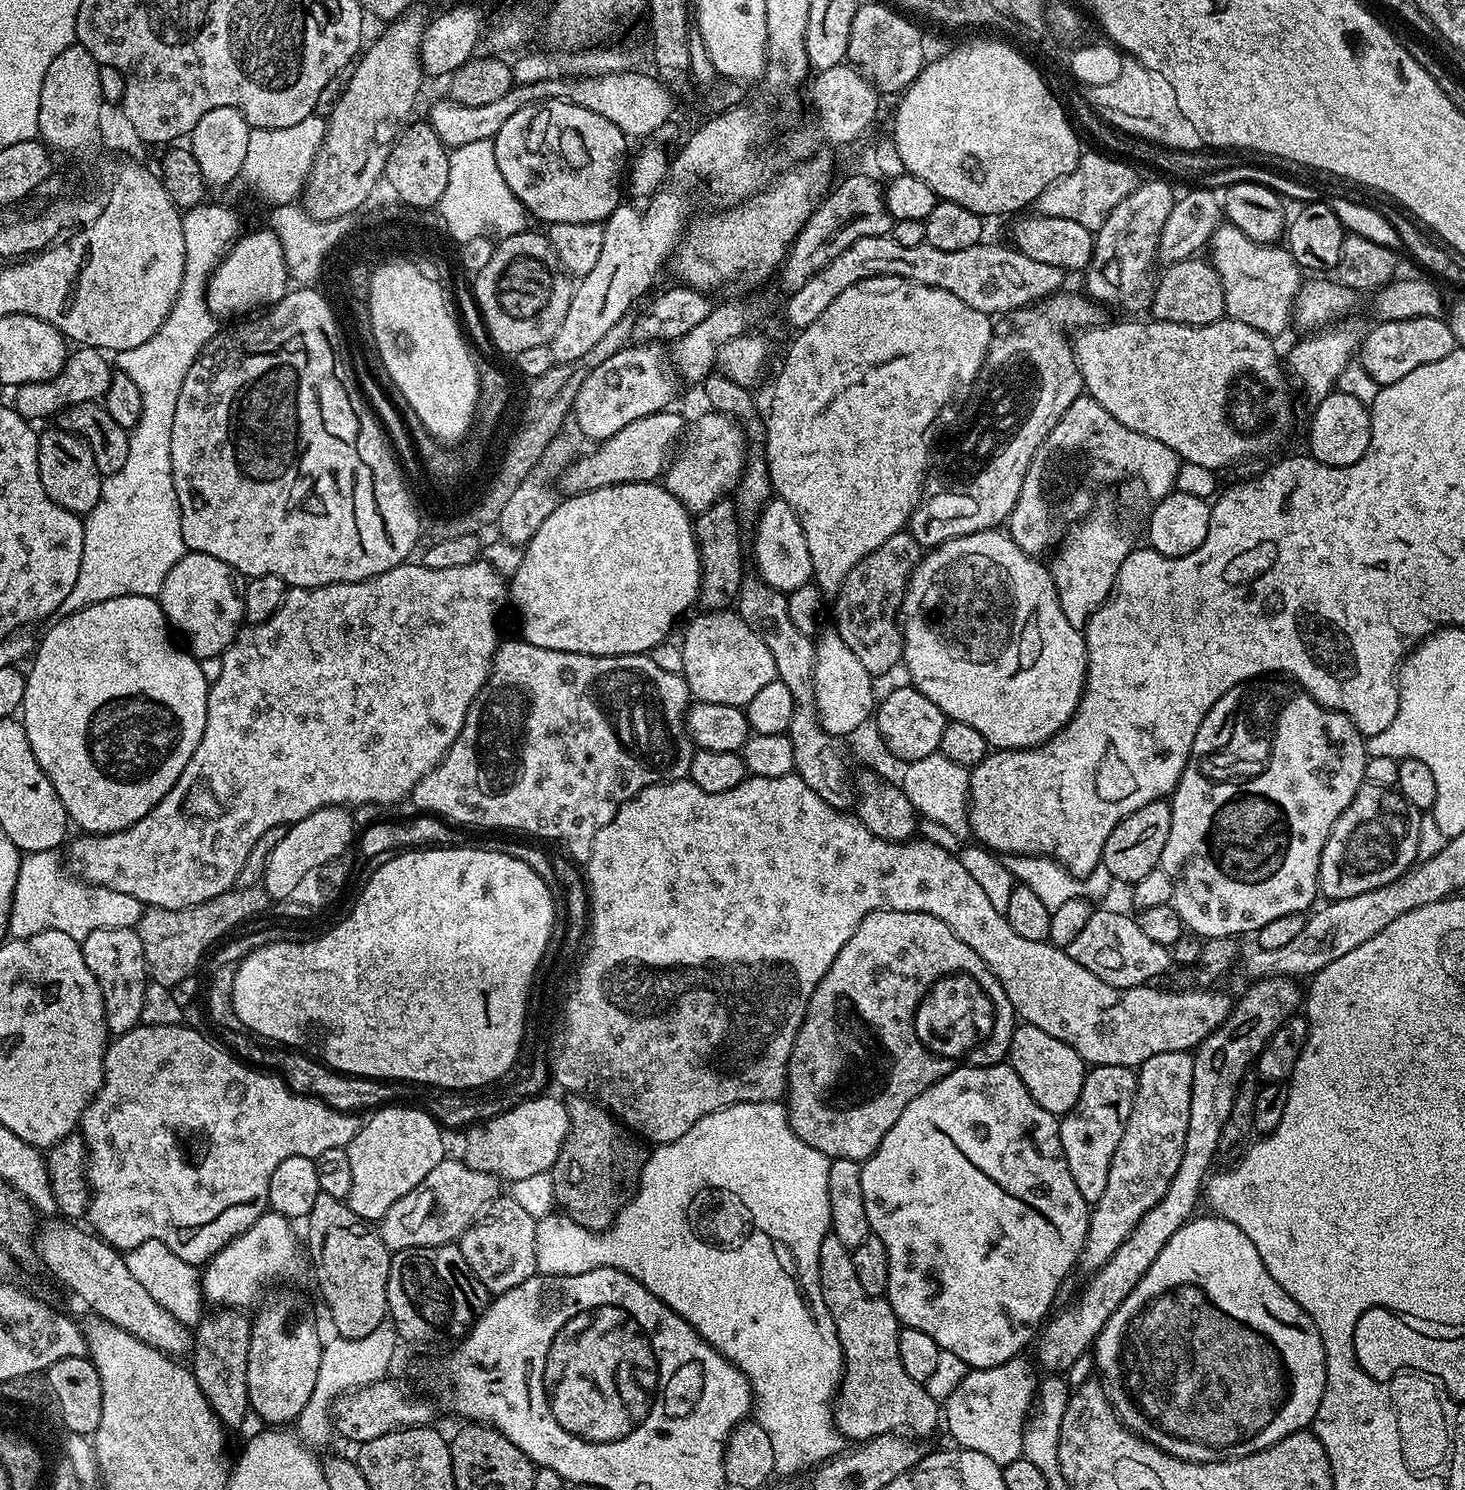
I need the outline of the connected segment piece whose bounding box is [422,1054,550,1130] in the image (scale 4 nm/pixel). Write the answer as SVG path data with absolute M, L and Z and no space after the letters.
M521 1055L511 1072L506 1073L494 1084L486 1084L482 1088L434 1088L429 1087L422 1101L423 1107L437 1124L448 1128L461 1128L467 1130L481 1120L489 1120L515 1104L529 1100L531 1096L539 1096L545 1091L544 1083L550 1080L550 1064L547 1059L540 1056Z

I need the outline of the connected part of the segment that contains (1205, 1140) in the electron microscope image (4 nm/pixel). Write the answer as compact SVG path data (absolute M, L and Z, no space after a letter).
M1269 978L1247 985L1241 1000L1232 1006L1232 1013L1194 1050L1194 1082L1190 1090L1190 1123L1186 1129L1186 1146L1182 1150L1182 1162L1167 1187L1166 1194L1139 1220L1126 1242L1111 1256L1110 1262L1097 1269L1085 1284L1076 1304L1051 1315L1037 1337L1035 1359L1048 1372L1066 1372L1082 1354L1095 1343L1110 1314L1126 1300L1142 1275L1153 1265L1162 1247L1174 1233L1187 1224L1195 1213L1198 1196L1202 1194L1206 1177L1213 1167L1212 1159L1222 1148L1220 1135L1226 1118L1230 1118L1230 1106L1236 1097L1242 1078L1249 1075L1248 1068L1257 1063L1268 1039L1280 1029L1289 1016L1302 1004L1302 988L1292 978Z

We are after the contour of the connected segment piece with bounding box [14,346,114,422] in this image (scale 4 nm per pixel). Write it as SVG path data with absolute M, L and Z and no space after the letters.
M77 347L69 355L64 369L53 380L19 385L15 389L14 407L19 416L24 417L25 420L37 422L36 420L42 419L43 416L53 415L52 417L55 417L72 404L91 404L103 401L106 390L110 390L113 371L109 357L101 349Z

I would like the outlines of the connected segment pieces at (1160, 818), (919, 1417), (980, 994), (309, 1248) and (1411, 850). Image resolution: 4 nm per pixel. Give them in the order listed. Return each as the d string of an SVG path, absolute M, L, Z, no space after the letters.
M1161 798L1154 802L1146 802L1146 806L1138 806L1134 814L1122 818L1118 826L1106 838L1106 846L1102 850L1102 862L1106 870L1110 870L1113 881L1120 880L1125 886L1131 886L1150 870L1159 868L1162 850L1166 850L1166 838L1170 838L1170 818L1172 817L1172 805L1167 799Z
M830 1234L822 1238L818 1262L822 1298L830 1310L830 1318L834 1318L844 1355L844 1376L840 1379L832 1409L834 1427L849 1441L856 1440L852 1442L903 1432L916 1438L930 1435L936 1423L941 1423L942 1408L934 1398L930 1398L923 1384L914 1382L914 1378L906 1374L902 1358L898 1358L902 1325L890 1302L884 1296L871 1296L862 1290L858 1277L854 1275L852 1249L837 1236Z
M970 974L944 977L925 994L916 1007L916 1033L920 1041L937 1056L958 1060L977 1044L983 1043L993 1030L993 1006L983 985Z
M321 1192L318 1198L314 1198L314 1206L310 1210L310 1214L306 1218L308 1224L308 1244L306 1240L306 1256L312 1259L312 1268L316 1271L316 1280L320 1283L320 1296L328 1303L328 1316L332 1319L332 1324L336 1327L335 1335L342 1339L358 1339L365 1338L366 1334L373 1333L381 1325L385 1323L386 1317L389 1315L388 1310L388 1279L390 1278L390 1262L392 1261L392 1252L385 1246L380 1237L379 1231L369 1221L358 1218L358 1214L354 1214L354 1210L350 1210L350 1206L343 1200L338 1198L330 1198L330 1194Z
M1361 784L1358 794L1354 794L1354 802L1346 806L1338 822L1334 822L1330 838L1326 838L1320 863L1319 895L1328 896L1324 898L1329 901L1345 900L1399 880L1417 863L1421 815L1420 809L1410 806L1396 788Z

